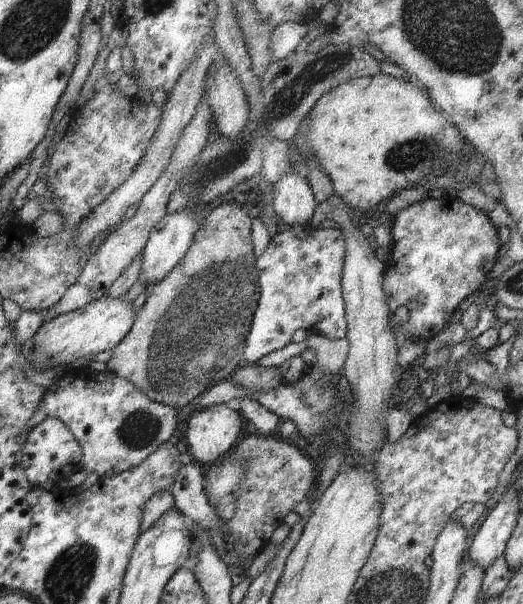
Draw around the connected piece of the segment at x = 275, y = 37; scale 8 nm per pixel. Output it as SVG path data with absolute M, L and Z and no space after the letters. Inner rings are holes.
M297 20L280 23L272 32L270 50L273 60L285 59L296 51L296 46L307 34L313 34L311 27Z

